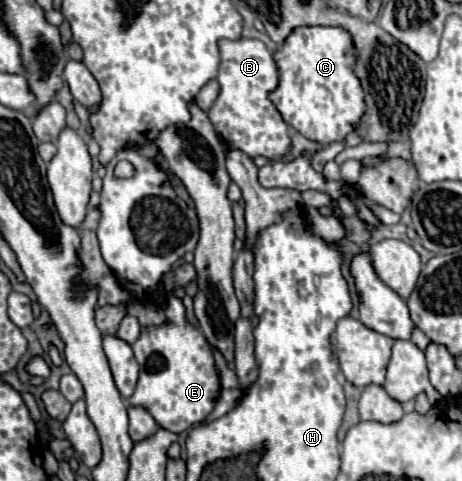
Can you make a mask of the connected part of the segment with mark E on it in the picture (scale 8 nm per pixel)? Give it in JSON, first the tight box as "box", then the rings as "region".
{"box":[128,295,220,433],"region":[[[166,295],[166,321],[162,325],[142,327],[140,337],[132,343],[140,363],[140,379],[128,405],[144,405],[156,423],[172,433],[182,433],[196,423],[202,423],[214,409],[220,395],[220,377],[214,367],[214,357],[202,331],[186,319],[186,307],[180,297]]]}

